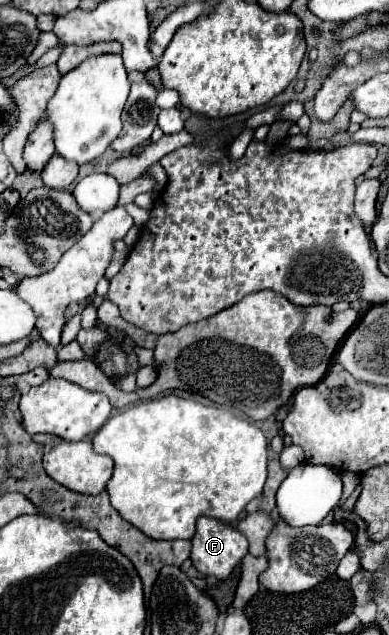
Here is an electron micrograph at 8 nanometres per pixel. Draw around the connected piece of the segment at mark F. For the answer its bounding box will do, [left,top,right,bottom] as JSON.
[192,518,248,580]

